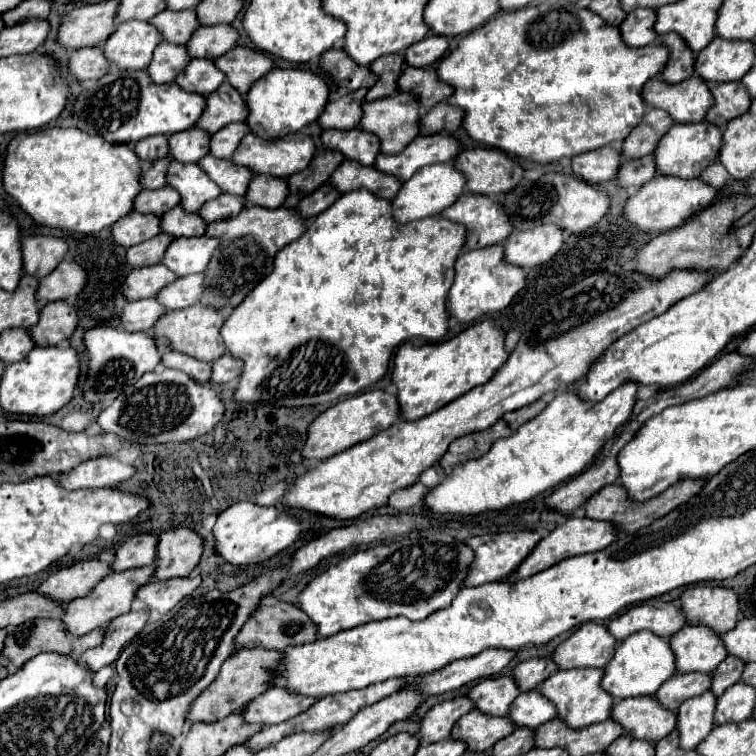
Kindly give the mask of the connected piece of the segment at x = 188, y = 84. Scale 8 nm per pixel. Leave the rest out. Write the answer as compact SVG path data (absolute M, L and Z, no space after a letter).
M191 59L187 67L175 77L175 83L189 93L209 95L225 81L225 75L215 69L211 59Z

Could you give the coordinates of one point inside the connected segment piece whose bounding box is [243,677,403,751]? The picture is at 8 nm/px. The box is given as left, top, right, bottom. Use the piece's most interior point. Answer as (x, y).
(329, 712)

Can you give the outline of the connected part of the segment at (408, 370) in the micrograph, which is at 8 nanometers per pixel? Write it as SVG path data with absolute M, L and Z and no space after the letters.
M483 319L447 341L423 343L421 347L413 347L411 341L403 343L399 347L399 357L395 353L393 359L393 381L397 385L401 415L415 421L437 411L469 389L487 383L507 359L505 331L495 319Z

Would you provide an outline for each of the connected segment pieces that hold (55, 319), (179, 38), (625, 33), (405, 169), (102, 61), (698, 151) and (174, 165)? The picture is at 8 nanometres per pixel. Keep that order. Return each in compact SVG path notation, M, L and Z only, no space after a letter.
M53 301L41 307L39 321L29 329L37 347L55 347L65 343L77 327L77 313L67 301Z
M195 9L163 11L163 13L155 15L149 23L155 25L155 29L159 29L163 41L175 43L175 45L185 45L189 41L191 33L199 27Z
M635 9L631 15L623 19L619 25L621 37L625 45L629 47L645 47L657 39L657 33L653 31L655 23L655 11L653 9Z
M443 133L437 135L421 135L415 137L401 153L397 155L379 155L375 159L375 169L381 173L393 175L399 181L411 179L411 175L425 167L435 163L451 163L459 153L459 143Z
M85 47L71 53L67 67L75 81L87 81L103 77L109 69L109 61L103 57L99 47Z
M707 121L701 123L687 123L687 125L673 125L659 141L657 149L653 151L657 175L665 177L679 177L679 179L697 179L699 173L717 161L721 145L721 131Z
M171 161L167 169L167 185L179 191L183 211L199 211L201 205L209 199L221 195L221 189L195 165L185 165L179 161Z

